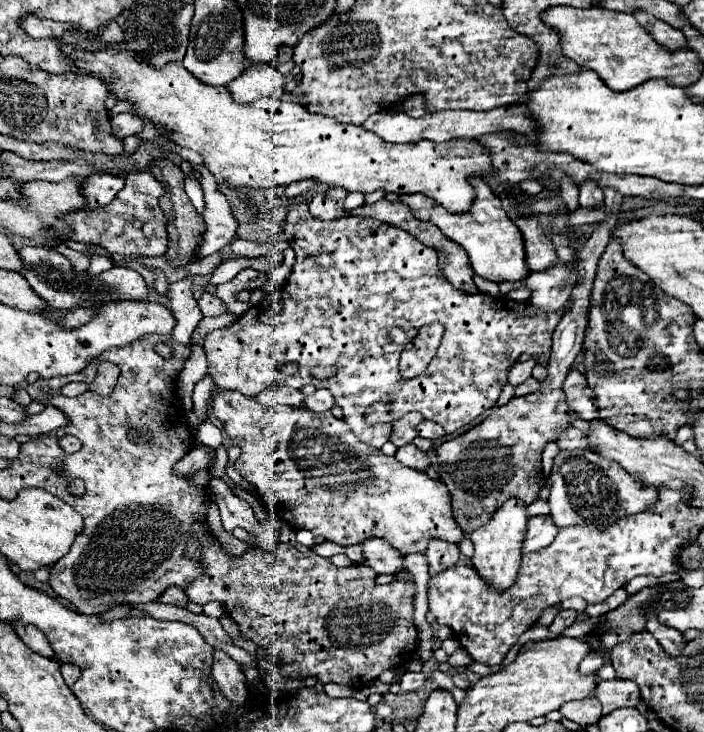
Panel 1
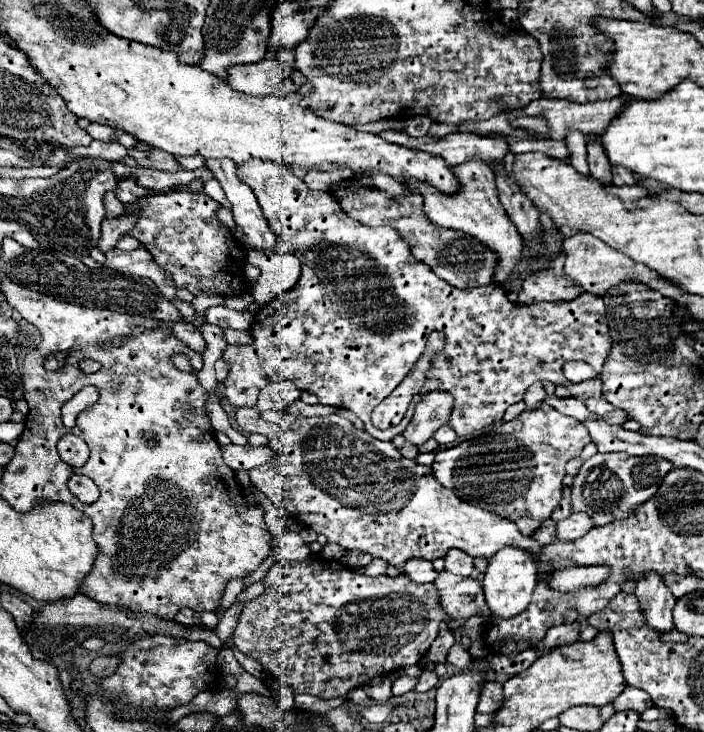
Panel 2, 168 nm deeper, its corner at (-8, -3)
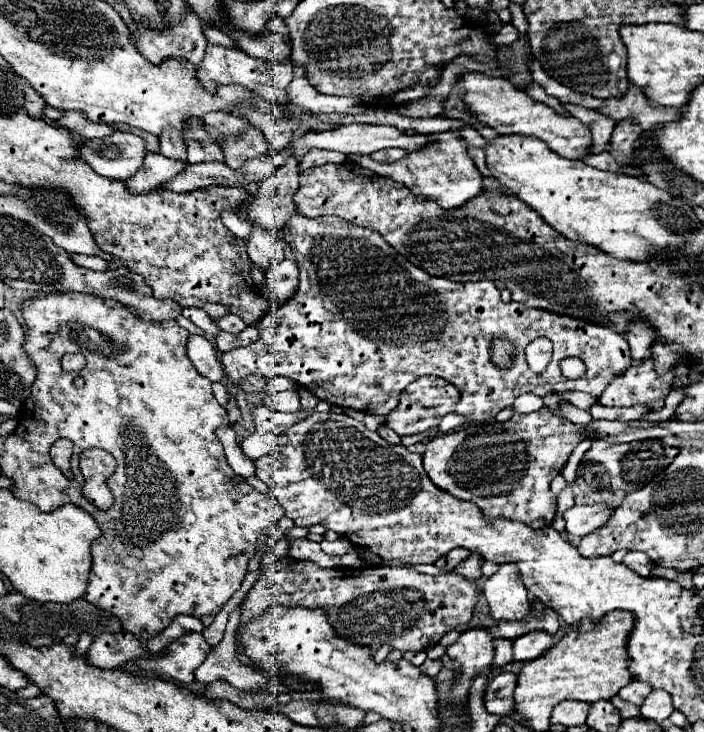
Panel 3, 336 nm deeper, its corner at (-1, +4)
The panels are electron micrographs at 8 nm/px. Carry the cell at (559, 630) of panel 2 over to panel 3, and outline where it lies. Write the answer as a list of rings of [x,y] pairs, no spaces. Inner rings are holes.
[[[529,632],[513,642],[513,660],[529,662],[539,658],[547,648],[553,646],[553,636],[547,632]]]

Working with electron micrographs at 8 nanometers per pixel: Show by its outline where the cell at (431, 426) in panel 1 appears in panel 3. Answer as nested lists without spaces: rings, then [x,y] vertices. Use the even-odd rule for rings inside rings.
[[[447,414],[447,416],[441,420],[439,430],[441,430],[441,432],[459,430],[459,428],[463,428],[463,426],[465,426],[465,422],[467,422],[467,420],[465,420],[461,414]]]

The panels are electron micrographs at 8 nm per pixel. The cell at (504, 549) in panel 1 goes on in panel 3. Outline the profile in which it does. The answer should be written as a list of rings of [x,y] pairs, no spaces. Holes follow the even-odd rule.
[[[501,564],[497,574],[487,578],[483,594],[495,620],[523,620],[531,610],[529,592],[515,564]]]

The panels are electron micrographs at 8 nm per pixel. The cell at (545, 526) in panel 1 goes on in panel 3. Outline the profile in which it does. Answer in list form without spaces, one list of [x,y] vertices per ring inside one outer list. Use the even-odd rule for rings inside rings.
[[[595,504],[595,506],[573,506],[563,514],[567,522],[567,532],[573,536],[587,536],[593,530],[605,526],[609,516],[615,512],[613,506],[607,504]]]

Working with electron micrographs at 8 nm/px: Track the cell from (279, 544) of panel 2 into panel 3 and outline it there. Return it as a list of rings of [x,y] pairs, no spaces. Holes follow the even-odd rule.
[[[307,538],[301,540],[291,540],[291,550],[289,556],[295,560],[309,560],[315,562],[321,568],[341,568],[341,558],[339,556],[329,556],[321,550],[317,542],[311,542]]]

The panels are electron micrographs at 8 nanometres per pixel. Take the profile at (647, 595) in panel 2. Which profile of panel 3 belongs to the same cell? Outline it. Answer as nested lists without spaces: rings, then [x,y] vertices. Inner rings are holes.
[[[627,552],[625,558],[623,558],[623,564],[637,572],[639,576],[651,576],[651,568],[653,568],[653,562],[643,554],[643,552]]]

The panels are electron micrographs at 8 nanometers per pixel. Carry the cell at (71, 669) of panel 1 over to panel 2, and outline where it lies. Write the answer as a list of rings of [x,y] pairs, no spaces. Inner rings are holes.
[[[102,655],[102,657],[96,657],[92,663],[90,663],[90,673],[94,677],[106,677],[106,675],[112,675],[116,671],[116,665],[120,663],[118,657],[110,657],[110,655]]]

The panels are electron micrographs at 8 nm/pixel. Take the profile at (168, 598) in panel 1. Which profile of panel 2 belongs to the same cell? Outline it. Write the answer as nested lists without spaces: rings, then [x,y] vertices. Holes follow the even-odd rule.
[[[180,609],[176,621],[182,625],[200,625],[200,613],[196,613],[194,609]]]

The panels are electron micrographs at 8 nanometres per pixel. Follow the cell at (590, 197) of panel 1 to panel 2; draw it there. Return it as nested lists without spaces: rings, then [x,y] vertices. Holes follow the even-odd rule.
[[[590,135],[588,137],[588,167],[590,167],[590,175],[600,181],[600,183],[612,183],[612,167],[608,163],[608,157],[602,149],[602,145]]]

